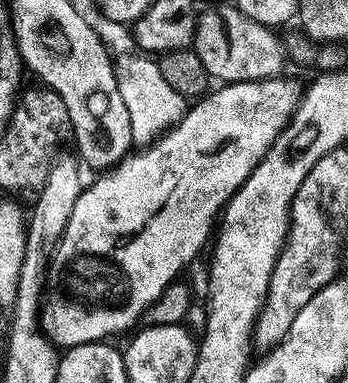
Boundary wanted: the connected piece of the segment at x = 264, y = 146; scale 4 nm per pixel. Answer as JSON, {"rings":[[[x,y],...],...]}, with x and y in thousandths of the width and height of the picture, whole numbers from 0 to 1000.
{"rings":[[[828,204],[744,206],[739,217],[649,217],[624,225],[621,240],[612,243],[609,238],[583,253],[566,256],[532,287],[529,303],[503,326],[483,334],[454,363],[388,399],[359,405],[330,436],[316,436],[307,446],[279,454],[273,460],[276,470],[267,478],[261,470],[233,496],[224,535],[213,535],[213,556],[201,556],[201,577],[190,587],[184,606],[172,611],[172,624],[164,627],[158,645],[149,648],[144,674],[135,681],[132,747],[121,762],[121,799],[109,820],[109,851],[141,896],[172,911],[193,911],[221,906],[239,896],[310,890],[325,883],[319,875],[345,875],[353,864],[368,862],[368,867],[376,867],[394,851],[388,843],[422,825],[425,804],[443,799],[471,773],[471,762],[520,726],[517,705],[537,687],[557,684],[563,663],[586,642],[592,642],[589,648],[601,642],[603,616],[624,590],[647,535],[667,522],[672,501],[713,470],[718,452],[747,426],[753,407],[767,399],[770,381],[790,368],[799,347],[813,342],[816,329],[836,311],[839,292],[851,287],[851,272],[862,264],[868,227],[865,219],[856,222],[845,209]]]}

